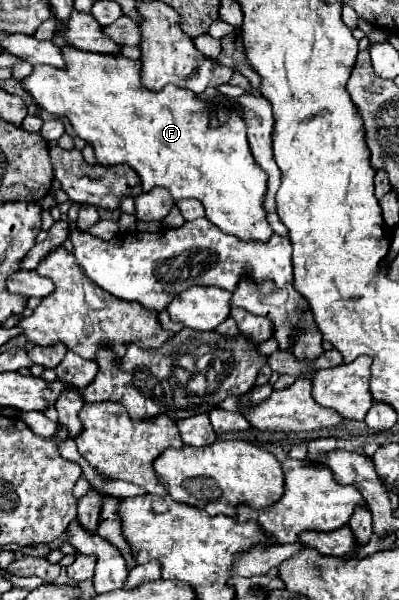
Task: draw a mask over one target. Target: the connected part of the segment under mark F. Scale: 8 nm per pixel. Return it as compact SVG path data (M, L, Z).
M62 46L62 56L66 60L66 68L38 64L34 66L34 72L22 80L22 84L38 108L52 112L54 116L66 116L70 120L76 136L92 144L98 164L128 164L140 176L144 192L162 186L174 196L176 202L182 198L198 198L206 210L206 218L222 232L234 234L242 240L262 242L272 236L272 228L266 222L266 212L262 210L268 176L262 172L262 168L258 168L258 164L254 164L254 158L250 156L246 124L242 124L238 112L230 112L226 124L210 128L210 100L200 100L198 94L176 88L174 84L168 84L162 92L150 92L142 88L138 78L138 60L118 54L82 52L72 46Z

